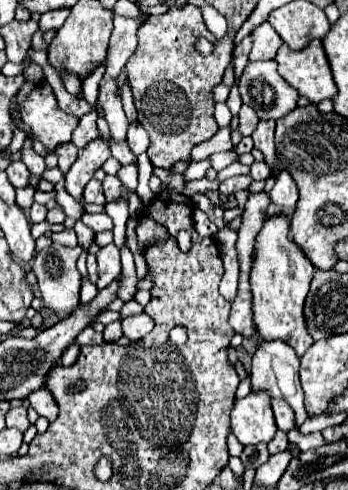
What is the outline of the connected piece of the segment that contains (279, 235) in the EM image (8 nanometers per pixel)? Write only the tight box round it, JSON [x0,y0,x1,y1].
[251,216,313,356]

